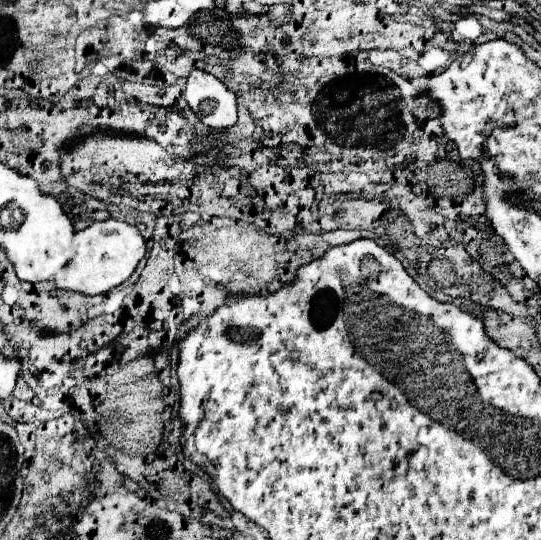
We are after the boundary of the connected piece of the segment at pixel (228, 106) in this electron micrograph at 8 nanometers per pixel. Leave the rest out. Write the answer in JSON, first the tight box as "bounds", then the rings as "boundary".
{"bounds":[185,70,237,130],"boundary":[[[193,70],[189,74],[185,98],[197,118],[215,130],[231,128],[237,122],[235,94],[205,70]]]}

